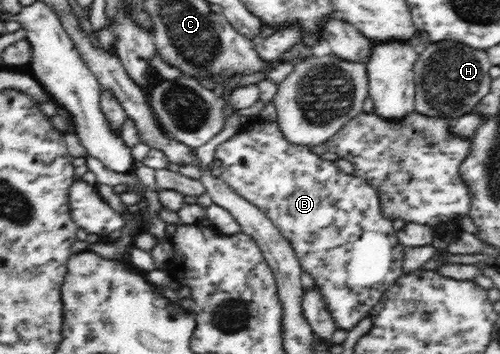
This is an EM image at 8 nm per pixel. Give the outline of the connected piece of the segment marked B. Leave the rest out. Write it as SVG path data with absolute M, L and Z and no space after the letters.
M257 117L255 121L247 125L243 130L240 130L227 141L219 144L215 149L214 160L217 160L217 158L221 160L223 174L221 174L220 178L223 180L223 183L231 187L247 202L253 203L253 206L257 206L269 220L273 221L273 224L281 231L285 239L291 243L302 266L302 270L311 274L317 288L321 291L321 295L325 299L325 304L334 318L336 328L341 328L341 330L349 332L349 330L353 330L359 324L362 318L369 315L369 312L373 310L373 306L383 297L384 292L389 290L395 284L395 281L402 276L402 264L407 248L399 242L396 235L397 231L393 229L392 221L382 215L378 192L367 181L355 177L351 173L346 174L342 170L339 170L333 161L321 159L319 155L312 153L310 148L311 146L299 146L298 144L295 145L287 142L277 121L265 122L260 117Z

